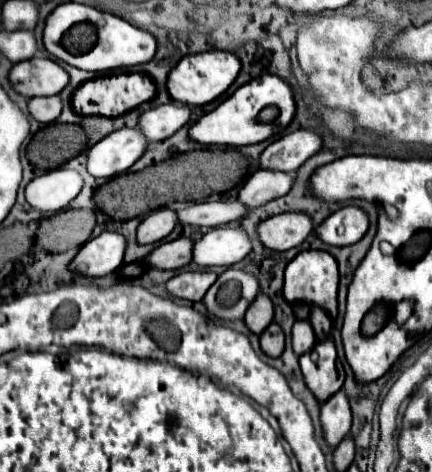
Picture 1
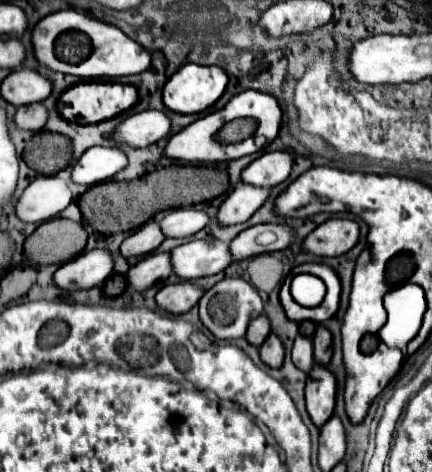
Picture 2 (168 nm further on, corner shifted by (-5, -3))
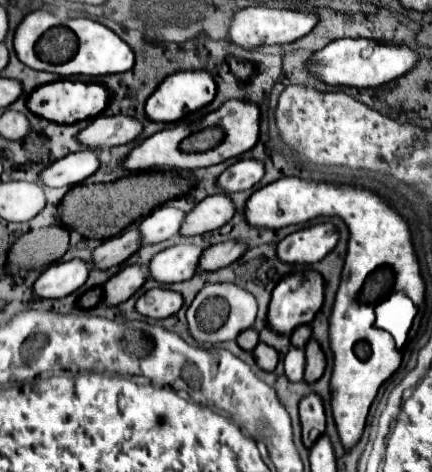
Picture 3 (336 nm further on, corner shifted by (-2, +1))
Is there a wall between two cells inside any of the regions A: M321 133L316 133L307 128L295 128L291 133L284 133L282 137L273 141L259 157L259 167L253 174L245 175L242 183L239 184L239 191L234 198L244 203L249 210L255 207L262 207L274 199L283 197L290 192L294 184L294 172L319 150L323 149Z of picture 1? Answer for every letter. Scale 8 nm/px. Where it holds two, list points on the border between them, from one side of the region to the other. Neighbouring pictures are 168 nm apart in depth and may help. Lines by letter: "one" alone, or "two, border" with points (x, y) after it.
A: two, border (260, 168), (277, 170), (293, 174)

